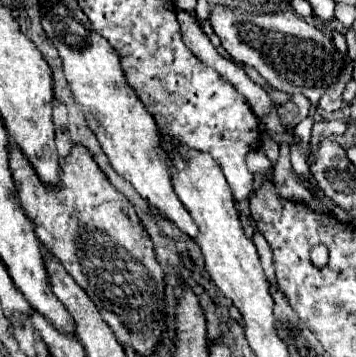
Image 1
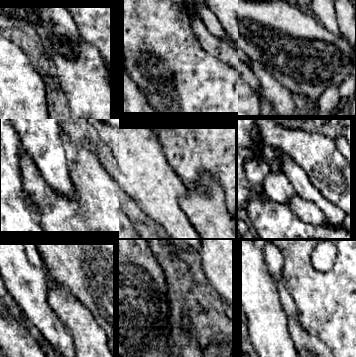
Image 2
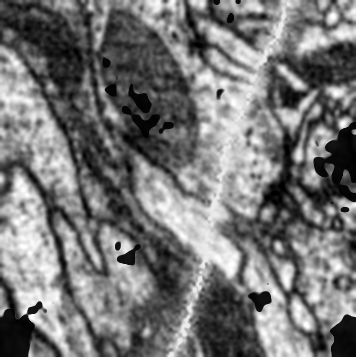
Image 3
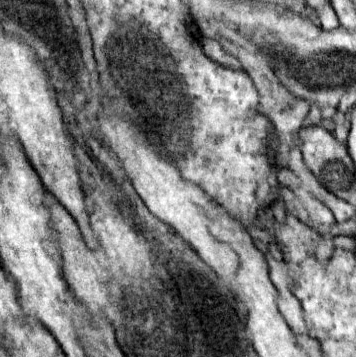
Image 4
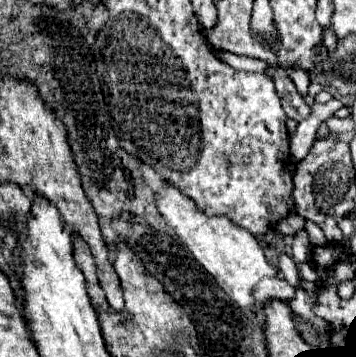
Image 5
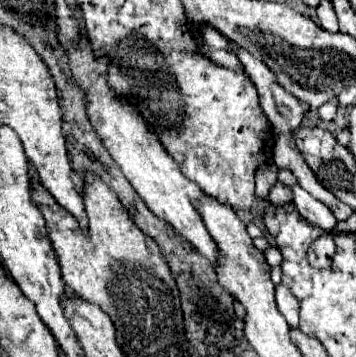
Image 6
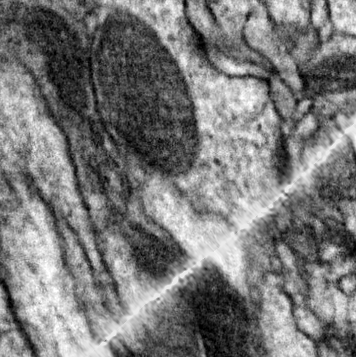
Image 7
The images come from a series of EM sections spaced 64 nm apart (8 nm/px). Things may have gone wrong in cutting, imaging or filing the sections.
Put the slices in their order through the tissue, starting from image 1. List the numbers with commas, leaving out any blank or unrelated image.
1, 2, 6, 4, 3, 7, 5

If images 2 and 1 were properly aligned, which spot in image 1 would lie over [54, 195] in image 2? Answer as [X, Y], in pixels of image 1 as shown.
[53, 203]

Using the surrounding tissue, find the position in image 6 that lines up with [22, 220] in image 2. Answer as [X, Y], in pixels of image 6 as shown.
[21, 228]

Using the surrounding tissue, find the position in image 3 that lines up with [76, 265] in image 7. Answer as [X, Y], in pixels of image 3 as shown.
[78, 266]

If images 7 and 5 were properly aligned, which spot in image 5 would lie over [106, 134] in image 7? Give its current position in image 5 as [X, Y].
[110, 130]

